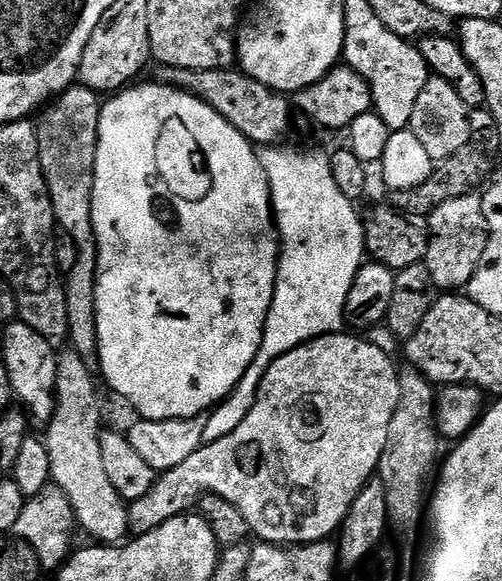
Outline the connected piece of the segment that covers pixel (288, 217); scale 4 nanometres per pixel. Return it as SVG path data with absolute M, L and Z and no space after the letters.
M273 144L263 147L259 151L258 157L264 175L268 181L268 191L272 194L272 212L278 237L280 239L280 263L278 264L278 272L276 273L276 287L274 288L274 300L270 312L266 316L266 324L262 332L262 344L258 348L258 356L254 356L254 360L250 364L250 368L246 368L246 372L242 376L242 380L238 380L238 384L228 393L228 397L223 402L219 403L204 418L204 431L202 432L202 440L205 444L213 442L214 440L222 440L222 436L230 436L230 432L234 432L234 428L238 428L238 424L242 424L242 420L246 420L246 412L250 412L250 408L256 399L256 390L260 387L262 376L270 368L270 364L274 364L274 360L278 360L282 356L286 356L286 352L290 352L294 348L301 346L303 342L310 342L313 338L323 338L325 334L334 334L343 331L346 326L346 319L344 317L344 309L346 308L346 296L350 296L350 288L354 284L354 276L364 265L366 261L366 247L364 245L364 224L361 215L356 215L357 207L346 196L342 196L342 192L338 192L338 184L334 181L334 172L330 172L331 157L327 153L319 154L316 150L291 150L285 144Z

